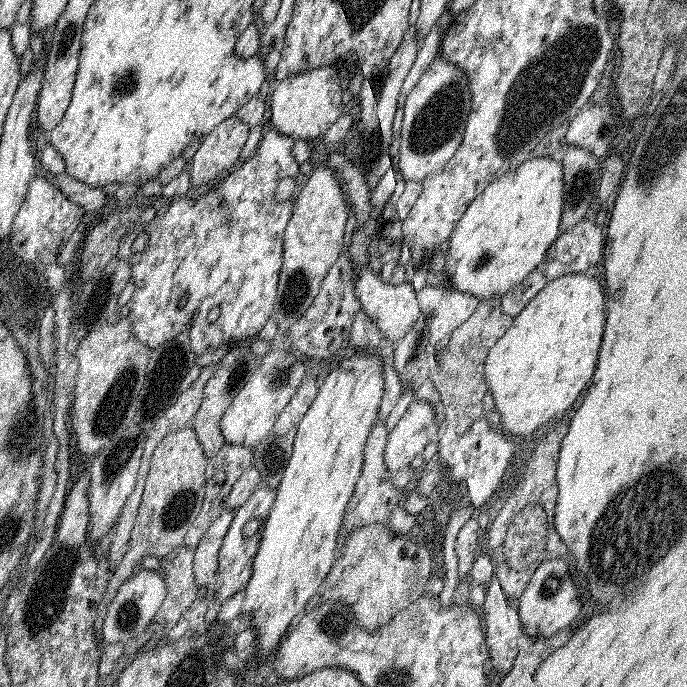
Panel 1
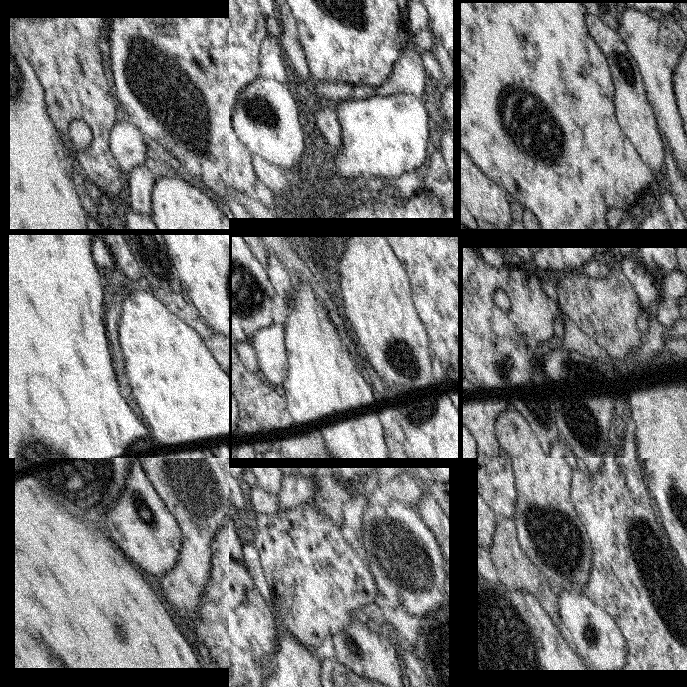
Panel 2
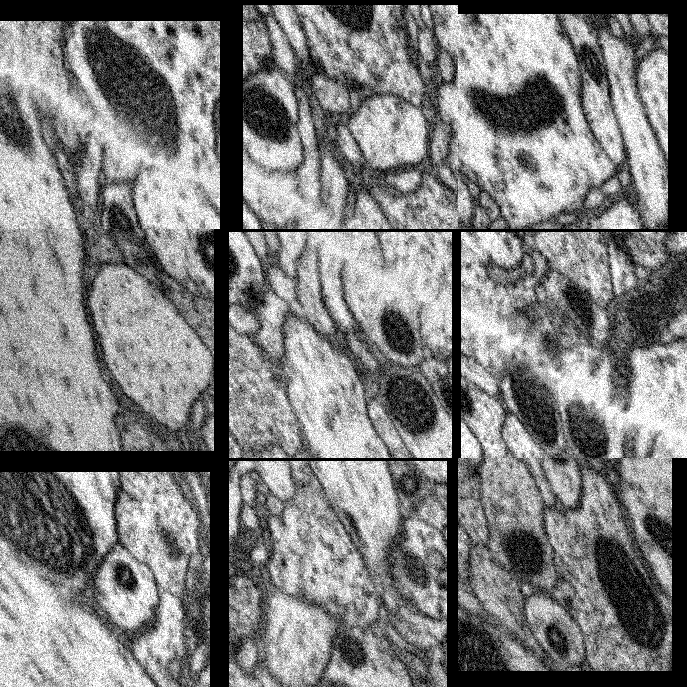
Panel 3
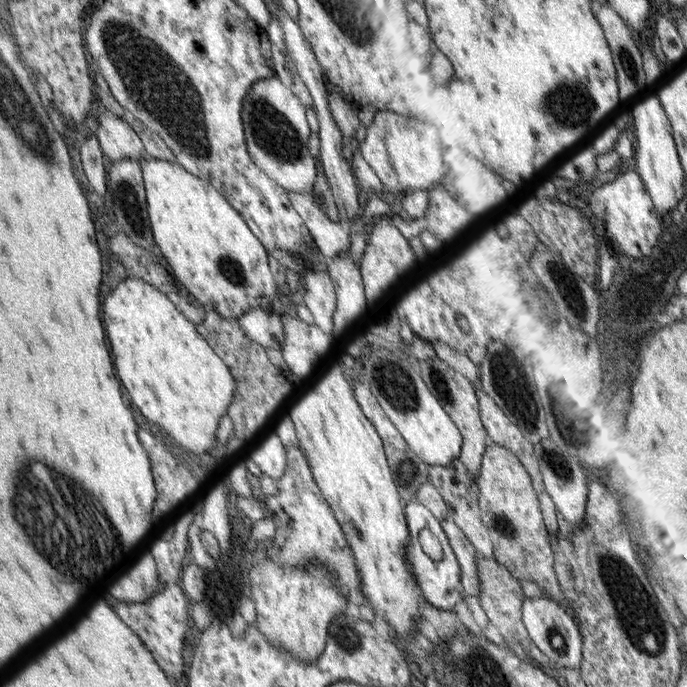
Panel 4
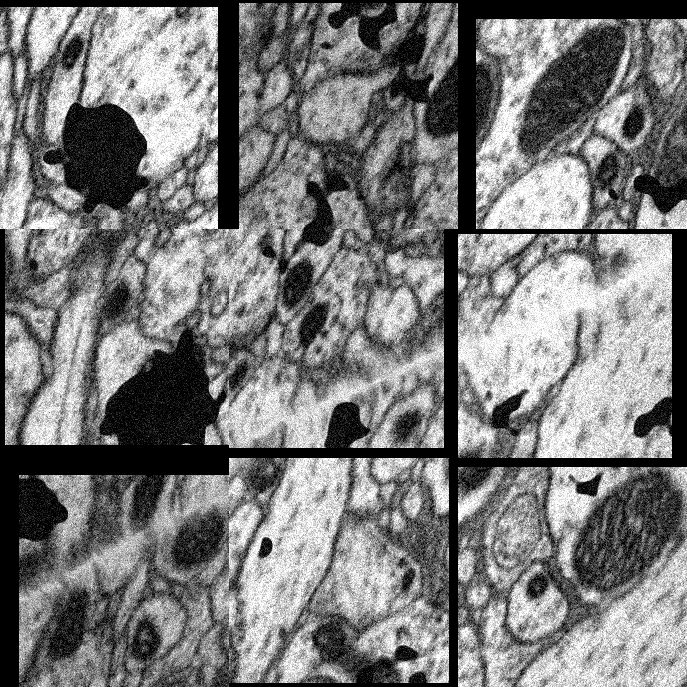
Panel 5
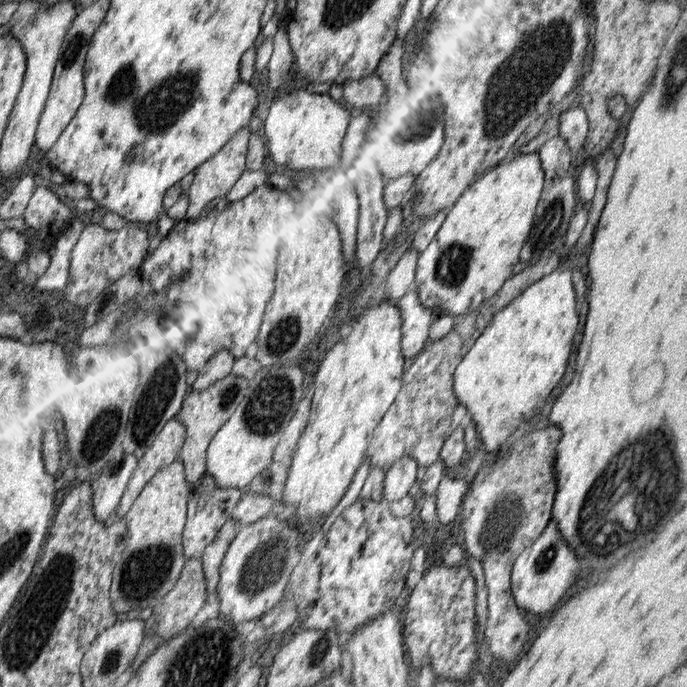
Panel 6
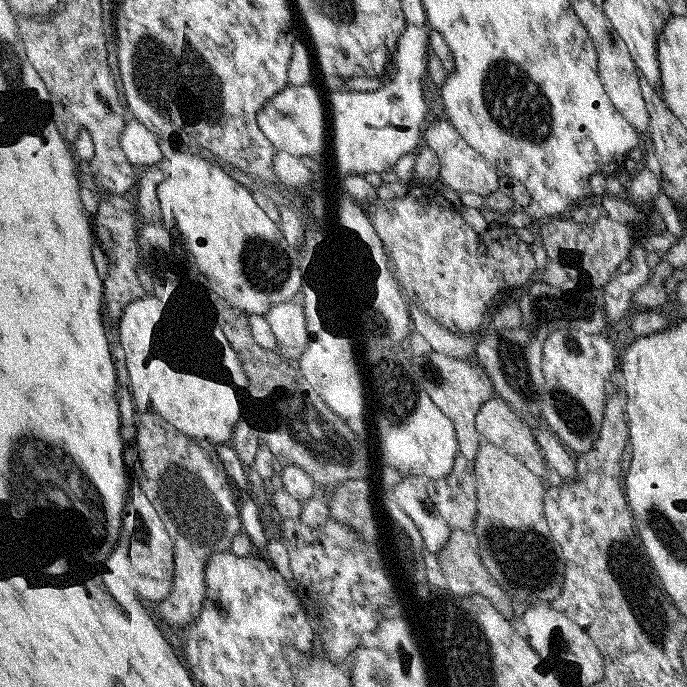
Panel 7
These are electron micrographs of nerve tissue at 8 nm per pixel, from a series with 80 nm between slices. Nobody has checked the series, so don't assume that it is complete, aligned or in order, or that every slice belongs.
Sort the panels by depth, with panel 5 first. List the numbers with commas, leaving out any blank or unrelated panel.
5, 1, 4, 3, 6, 2, 7

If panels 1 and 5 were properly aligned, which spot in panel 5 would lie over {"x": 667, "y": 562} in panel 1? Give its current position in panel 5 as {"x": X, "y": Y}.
{"x": 654, "y": 560}

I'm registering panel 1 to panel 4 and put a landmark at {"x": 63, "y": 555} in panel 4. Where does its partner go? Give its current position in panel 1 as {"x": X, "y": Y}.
{"x": 649, "y": 544}

